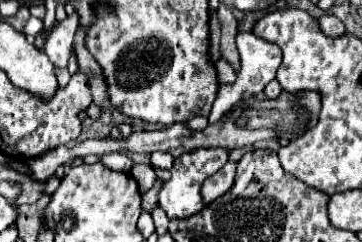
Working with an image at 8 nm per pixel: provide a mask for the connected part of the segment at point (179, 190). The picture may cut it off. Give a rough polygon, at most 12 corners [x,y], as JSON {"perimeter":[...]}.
{"perimeter":[[226,149],[175,158],[160,189],[168,217],[190,217],[204,203],[200,187],[228,161]]}

